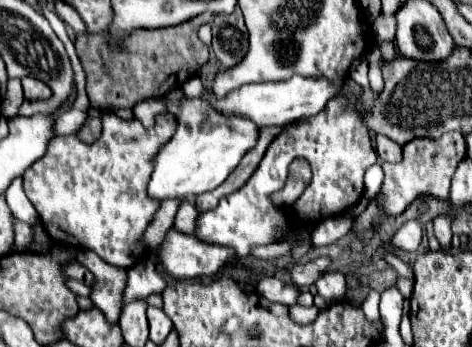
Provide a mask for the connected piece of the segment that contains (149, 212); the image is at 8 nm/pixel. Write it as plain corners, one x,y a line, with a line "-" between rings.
112,110
102,112
102,134
94,144
84,144
76,136
56,136
48,142
48,150
40,162
34,162
24,172
24,192
34,204
46,232
58,246
72,246
80,250
96,252
104,262
118,268
132,268
144,254
144,244
140,242
142,232
152,220
158,200
146,194
146,184
152,174
152,158
156,152
172,138
176,130
176,118
172,114
160,116
156,128
146,130
138,120
124,120

